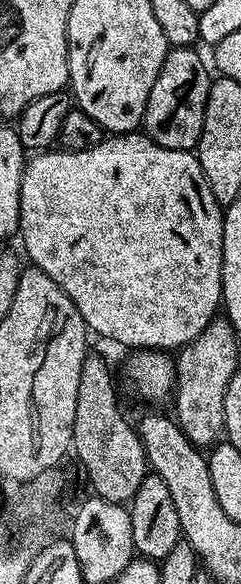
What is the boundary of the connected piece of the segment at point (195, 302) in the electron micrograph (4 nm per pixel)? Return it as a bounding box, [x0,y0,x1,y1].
[20,132,223,352]

